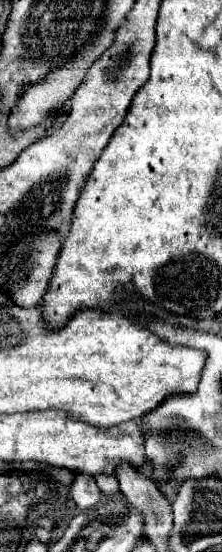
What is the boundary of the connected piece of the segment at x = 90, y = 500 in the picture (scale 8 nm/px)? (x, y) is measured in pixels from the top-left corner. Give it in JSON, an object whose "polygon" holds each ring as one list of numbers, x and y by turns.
{"polygon":[[77,474,75,476,75,482,71,486,71,494,73,494,73,500,77,502,77,506,83,508,83,510,93,508,101,500,101,494,99,494,99,488,95,484,95,478,93,476,85,476,85,474]]}

